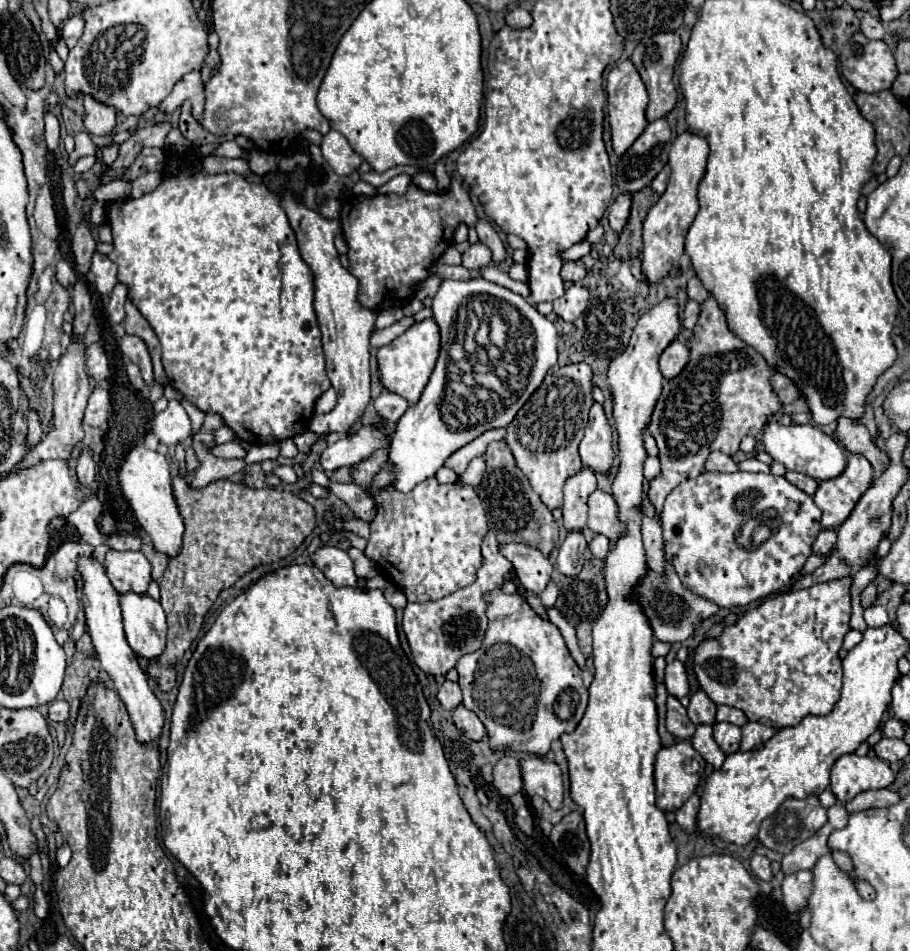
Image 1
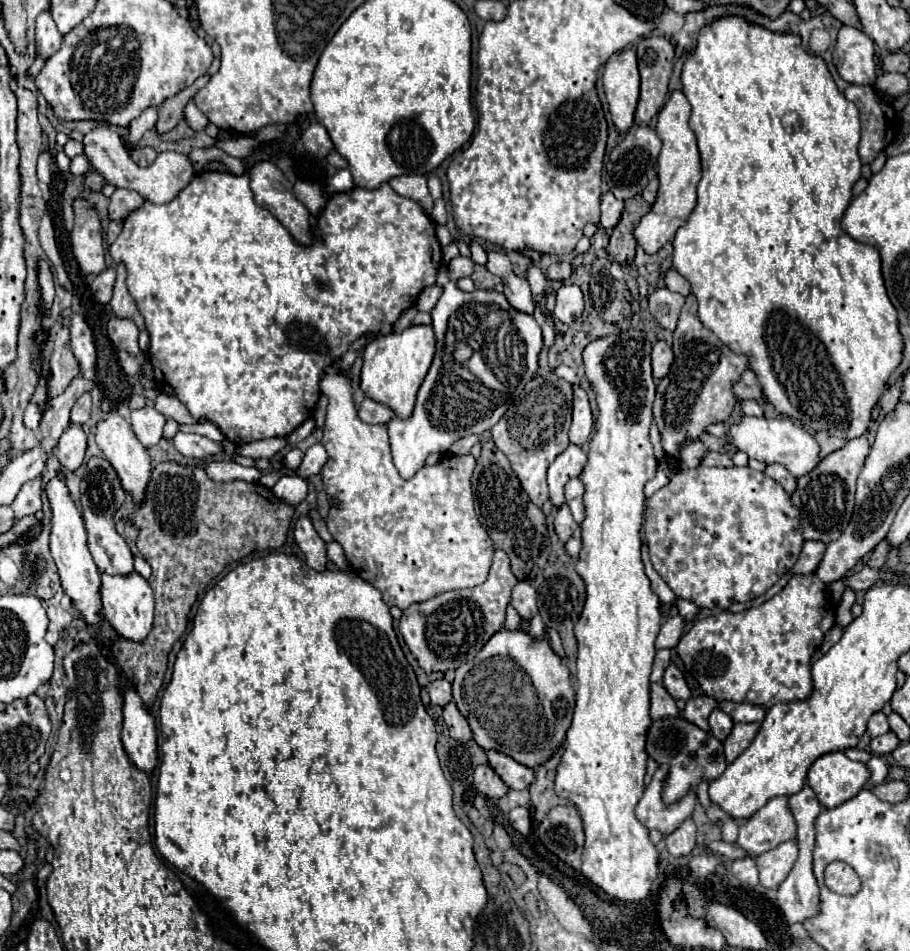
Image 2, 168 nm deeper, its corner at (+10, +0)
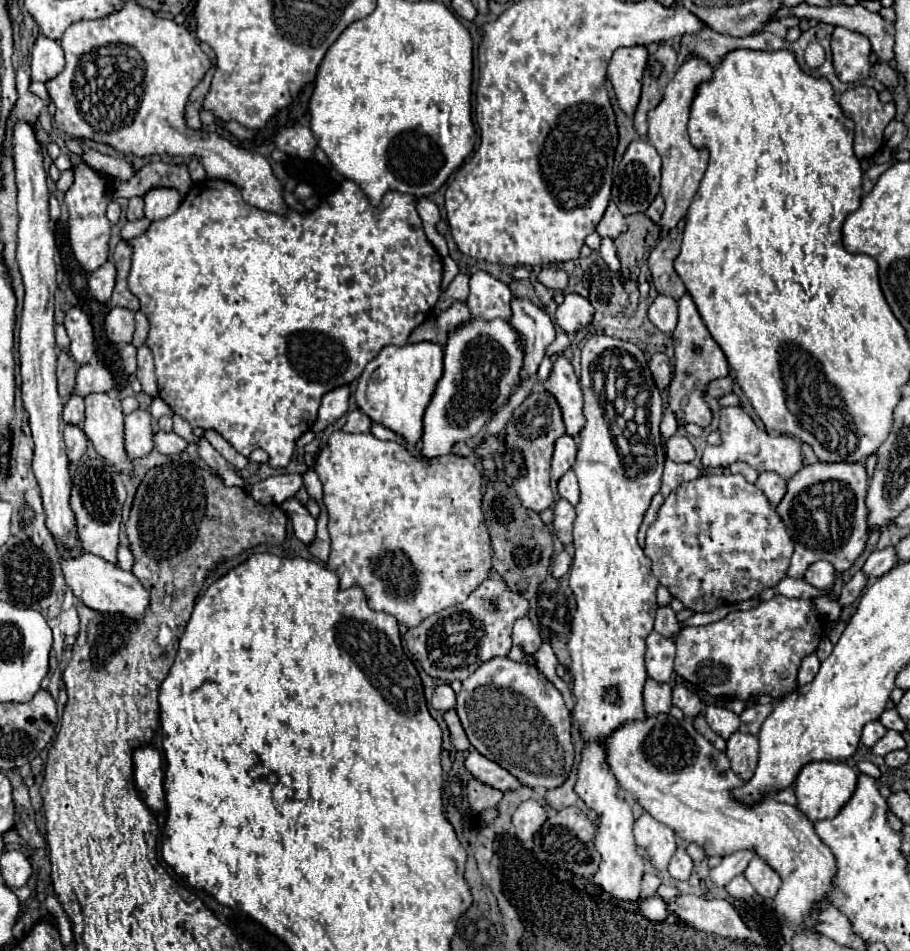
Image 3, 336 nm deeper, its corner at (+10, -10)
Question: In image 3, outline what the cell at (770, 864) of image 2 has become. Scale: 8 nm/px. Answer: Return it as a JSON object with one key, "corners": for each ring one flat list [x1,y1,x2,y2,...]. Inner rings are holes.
{"corners":[[755,856,755,858,749,862,749,866,745,868,743,874,745,874,745,878,751,882,751,886,755,888,755,892,761,894,761,896,767,898,767,900,771,900,771,898,777,894,777,890,781,888,781,878,779,878,779,874,777,874,771,866,767,866,767,862,761,860,759,856]]}

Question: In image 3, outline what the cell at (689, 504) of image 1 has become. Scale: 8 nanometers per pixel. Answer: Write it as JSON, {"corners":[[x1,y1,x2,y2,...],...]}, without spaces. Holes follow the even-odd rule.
{"corners":[[709,474,709,476,701,476,697,480,691,482,683,482,673,494,669,494,669,498,665,500,665,504,659,510,657,520,649,526,647,532,647,542,645,542,645,554,651,560,651,572,653,576,665,586,669,588,669,592,679,598,683,602,683,606,691,608,693,612,711,612,721,604,729,604,729,602,741,602,741,600,749,600,755,594,759,594,763,588,771,588,775,586,781,578,785,578,787,568,789,568,789,560,793,554,793,540,789,538,785,524,781,522,779,514,775,512,775,508,767,502,765,494,761,494,761,490,753,484,749,484,743,476,735,476,735,474]]}

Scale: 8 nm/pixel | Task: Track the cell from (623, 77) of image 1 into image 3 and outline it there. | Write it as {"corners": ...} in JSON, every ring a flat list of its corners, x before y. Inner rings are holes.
{"corners":[[645,46,617,48,609,60,609,80,615,88,619,108,633,116,639,96,641,96,641,78,647,64,649,52]]}

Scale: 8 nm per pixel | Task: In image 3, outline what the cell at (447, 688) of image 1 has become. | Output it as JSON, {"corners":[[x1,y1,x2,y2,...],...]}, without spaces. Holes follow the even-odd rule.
{"corners":[[439,684,439,686,435,688,433,698,431,698,431,704,433,704,435,710,447,712,447,710,455,708,455,702,457,702,457,700,455,700,455,692,453,692,453,688,451,688,449,684]]}

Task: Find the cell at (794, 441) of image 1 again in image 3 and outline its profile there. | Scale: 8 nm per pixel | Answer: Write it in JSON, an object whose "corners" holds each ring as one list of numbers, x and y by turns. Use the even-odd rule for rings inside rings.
{"corners":[[727,406,719,410,719,430,721,430,721,442,717,446,705,446,701,464,705,468,729,468,733,462,745,462,757,472,777,472,781,478,789,480,793,474,797,474,803,468,803,456,801,456,801,442,779,434,769,436,765,430,757,428,757,424,745,414,739,406]]}

